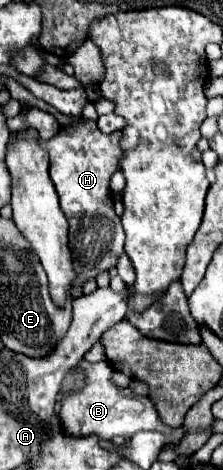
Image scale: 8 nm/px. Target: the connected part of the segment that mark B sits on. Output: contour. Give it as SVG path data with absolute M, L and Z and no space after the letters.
M82 360L76 368L82 368L82 372L86 372L86 384L82 386L82 392L72 392L70 396L66 396L66 402L62 402L60 416L62 428L66 428L66 432L70 432L72 436L96 434L102 440L112 440L114 436L132 438L140 430L158 430L170 434L172 428L164 426L158 420L158 414L146 396L138 396L130 388L120 390L110 382L112 370L108 362L90 364Z

